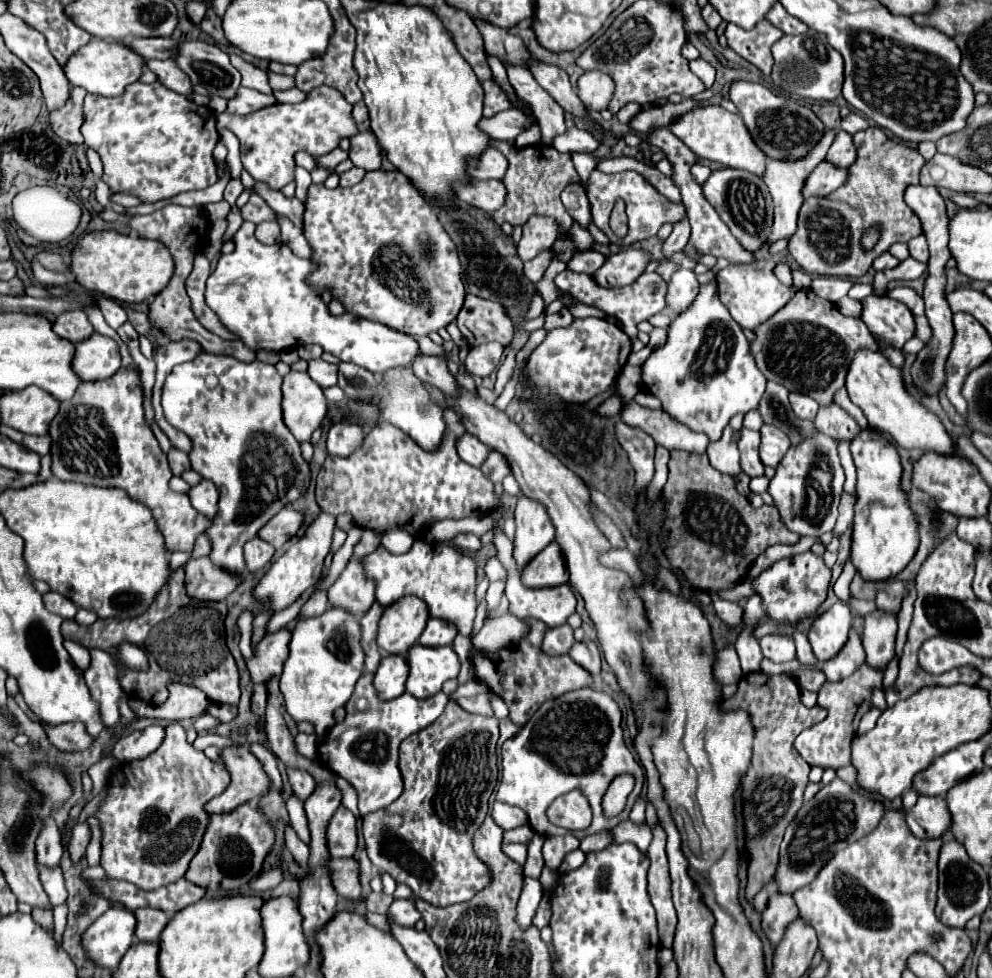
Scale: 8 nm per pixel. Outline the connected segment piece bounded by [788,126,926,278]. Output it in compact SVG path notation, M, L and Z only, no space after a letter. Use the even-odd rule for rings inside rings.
M870 126L854 134L856 161L848 168L847 182L826 198L804 200L798 216L798 230L790 238L788 252L808 274L860 278L874 258L896 242L908 242L922 234L920 218L904 202L908 184L918 184L924 158L906 142L890 138L882 128ZM878 228L878 242L872 250L862 248L862 234Z

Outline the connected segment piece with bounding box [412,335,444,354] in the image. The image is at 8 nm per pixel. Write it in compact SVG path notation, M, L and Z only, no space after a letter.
M412 335L418 342L421 351L425 354L444 354L444 348L435 344L428 336Z

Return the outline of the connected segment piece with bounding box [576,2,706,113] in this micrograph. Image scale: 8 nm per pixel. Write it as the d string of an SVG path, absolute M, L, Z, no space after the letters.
M634 2L634 6L624 10L608 30L576 58L576 64L582 70L600 70L612 76L616 84L608 106L612 113L618 113L628 102L650 104L656 98L668 98L670 94L690 98L704 92L706 86L690 72L688 60L682 56L682 46L686 44L682 24L682 14L670 10L670 6L658 6L658 2Z

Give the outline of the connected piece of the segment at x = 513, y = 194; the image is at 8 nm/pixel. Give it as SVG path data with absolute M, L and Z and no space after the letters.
M492 140L490 146L498 148L508 158L508 170L506 170L506 176L502 178L502 184L506 186L506 202L500 210L492 212L490 218L496 224L510 222L514 226L524 226L530 220L530 216L550 216L550 218L554 218L554 222L560 228L558 238L566 236L572 226L572 218L570 218L570 214L566 214L566 208L560 202L560 194L568 184L580 184L580 176L574 170L572 156L560 154L558 150L554 150L548 144L532 146L534 154L522 154L522 150L518 150L514 146L514 142Z

